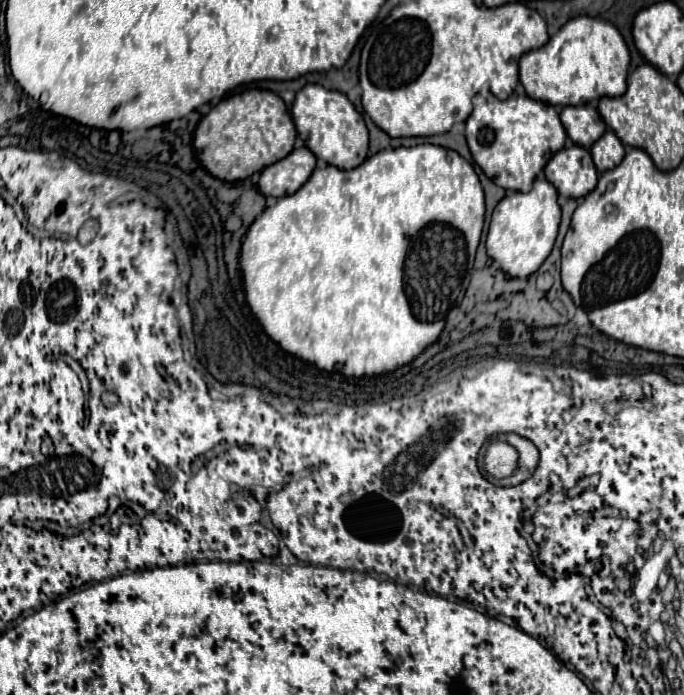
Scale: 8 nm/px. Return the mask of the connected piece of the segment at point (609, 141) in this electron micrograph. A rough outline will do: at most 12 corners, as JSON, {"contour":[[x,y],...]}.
{"contour":[[606,131],[590,149],[600,173],[624,159],[624,145]]}

